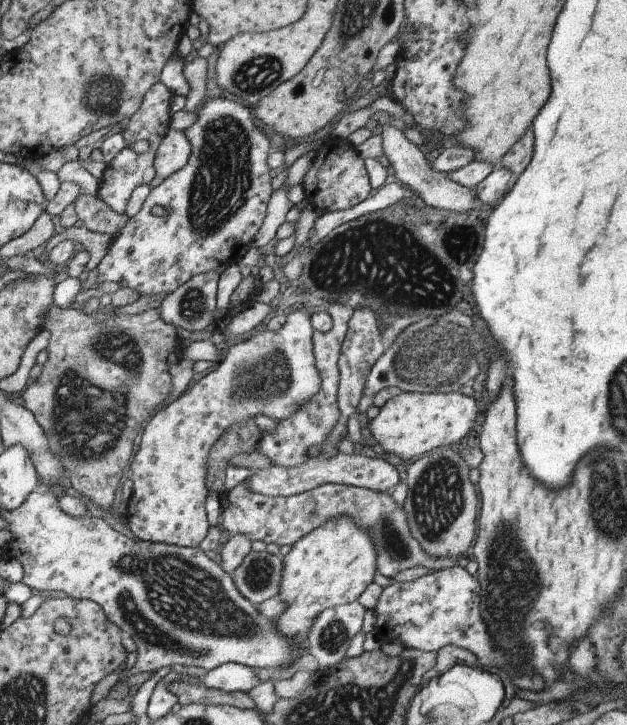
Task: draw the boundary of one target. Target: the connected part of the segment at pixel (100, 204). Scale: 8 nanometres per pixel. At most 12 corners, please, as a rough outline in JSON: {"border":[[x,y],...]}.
{"border":[[96,195],[75,200],[77,218],[92,232],[117,235],[129,221]]}

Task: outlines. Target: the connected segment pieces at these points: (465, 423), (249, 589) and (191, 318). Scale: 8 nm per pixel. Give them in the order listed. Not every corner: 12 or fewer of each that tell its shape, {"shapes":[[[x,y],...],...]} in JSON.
{"shapes":[[[400,393],[371,420],[376,442],[410,460],[456,446],[474,398]],[[250,551],[232,578],[256,606],[278,594],[282,556]],[[196,275],[159,305],[177,330],[215,322],[219,276]]]}

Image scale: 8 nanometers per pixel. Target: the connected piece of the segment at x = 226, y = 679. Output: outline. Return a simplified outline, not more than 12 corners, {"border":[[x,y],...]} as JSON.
{"border":[[241,663],[208,671],[208,689],[247,693],[259,684]]}

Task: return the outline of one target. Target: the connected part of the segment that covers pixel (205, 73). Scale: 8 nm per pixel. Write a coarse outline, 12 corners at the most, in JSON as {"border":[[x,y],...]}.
{"border":[[211,59],[186,61],[190,86],[184,108],[196,111],[206,99]]}

